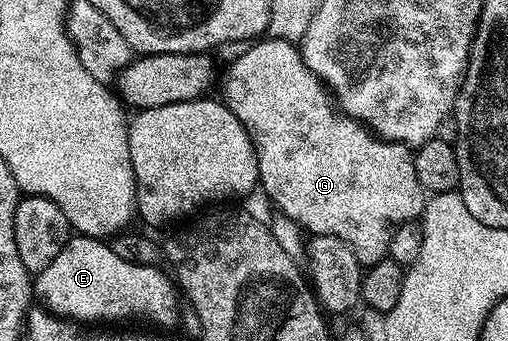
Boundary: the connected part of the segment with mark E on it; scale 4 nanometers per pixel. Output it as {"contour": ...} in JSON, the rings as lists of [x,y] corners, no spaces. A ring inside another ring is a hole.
{"contour":[[[80,234],[70,235],[69,240],[60,250],[59,254],[55,258],[51,259],[51,262],[47,267],[36,273],[35,279],[32,281],[31,288],[44,304],[44,307],[48,311],[57,316],[64,316],[78,322],[101,322],[97,320],[150,320],[153,324],[173,324],[177,320],[177,296],[179,297],[178,289],[175,287],[174,281],[168,276],[165,277],[163,273],[158,271],[158,267],[149,266],[135,266],[131,262],[123,262],[123,258],[119,258],[119,254],[113,252],[112,247],[104,239],[96,236],[83,236]]]}

